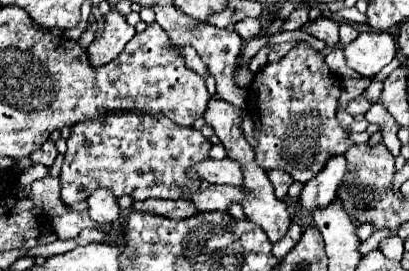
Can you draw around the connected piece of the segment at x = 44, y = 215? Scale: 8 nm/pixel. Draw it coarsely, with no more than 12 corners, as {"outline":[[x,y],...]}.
{"outline":[[59,177],[33,181],[29,199],[39,223],[61,241],[99,225],[87,209],[63,203]]}

